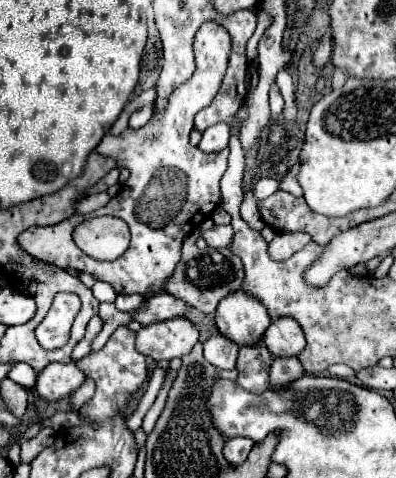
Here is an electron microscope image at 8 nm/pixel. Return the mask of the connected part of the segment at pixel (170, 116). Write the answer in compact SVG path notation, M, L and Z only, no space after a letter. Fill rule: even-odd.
M203 25L195 35L193 47L197 69L191 79L171 93L165 111L157 113L141 129L129 127L117 137L105 135L95 149L99 154L113 157L119 167L129 169L131 175L123 187L129 191L119 191L115 199L91 214L73 215L57 225L27 229L19 235L19 245L29 255L63 269L91 273L97 279L111 283L117 293L147 295L163 289L163 283L171 277L181 259L183 239L219 207L219 181L227 169L229 155L229 149L209 155L199 147L191 147L189 133L193 129L193 117L213 101L221 85L231 51L231 37L221 25ZM104 215L121 218L131 225L131 245L123 257L115 261L89 259L83 251L77 251L77 245L71 241L71 233L81 221Z

